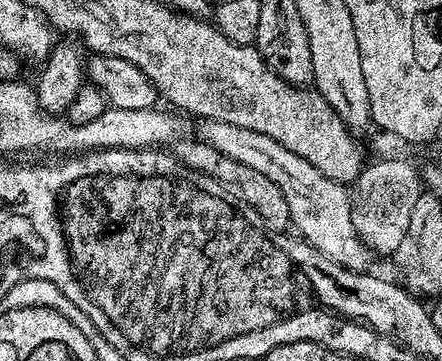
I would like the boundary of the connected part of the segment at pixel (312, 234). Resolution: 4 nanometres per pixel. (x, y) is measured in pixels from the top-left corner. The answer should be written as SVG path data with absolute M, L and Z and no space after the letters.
M211 119L201 120L197 125L196 135L201 142L212 145L212 149L220 149L224 157L232 157L232 161L240 161L240 165L257 169L259 173L264 173L264 177L268 177L268 181L274 182L280 193L284 193L284 201L288 201L293 230L298 230L305 242L348 271L366 273L371 270L372 253L364 241L360 241L352 225L351 192L343 184L324 177L316 165L308 165L304 157L292 153L292 149L284 149L280 141L272 141L272 137L264 137L264 133Z

